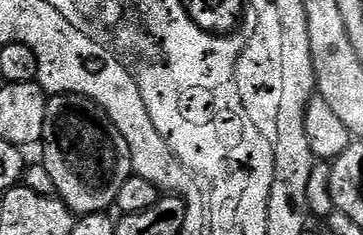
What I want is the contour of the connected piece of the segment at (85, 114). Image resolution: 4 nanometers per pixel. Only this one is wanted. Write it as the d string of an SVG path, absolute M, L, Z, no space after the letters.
M85 97L71 103L74 104L55 123L53 120L49 124L44 171L54 183L57 198L75 216L100 215L117 204L120 189L135 174L132 153L101 105Z

